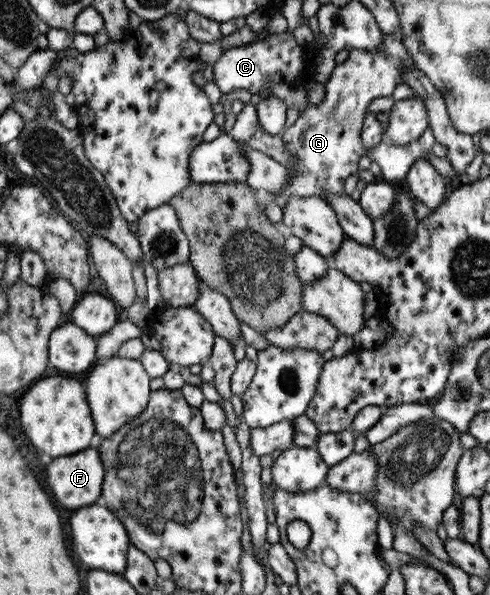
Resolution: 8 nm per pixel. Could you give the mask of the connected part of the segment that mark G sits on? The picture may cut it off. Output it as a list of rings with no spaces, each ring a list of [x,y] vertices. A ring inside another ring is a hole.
[[[395,31],[391,34],[383,34],[380,40],[380,45],[376,48],[376,51],[351,49],[348,52],[347,57],[343,62],[334,65],[332,73],[322,81],[324,96],[319,104],[306,106],[305,110],[299,114],[295,123],[285,132],[280,135],[283,148],[286,153],[291,154],[291,158],[295,160],[296,166],[287,168],[290,174],[290,182],[288,186],[284,188],[279,194],[275,195],[275,202],[279,207],[283,208],[286,205],[289,197],[312,197],[330,195],[331,193],[343,194],[343,181],[350,174],[354,174],[357,170],[357,162],[362,156],[367,156],[372,162],[375,162],[381,169],[381,175],[387,182],[392,182],[404,178],[404,174],[413,163],[427,160],[427,155],[431,154],[431,147],[434,143],[433,134],[431,128],[427,128],[419,138],[408,142],[405,145],[391,145],[389,138],[385,136],[385,133],[381,134],[381,142],[373,147],[373,149],[363,149],[363,143],[359,138],[361,128],[363,128],[363,118],[365,118],[365,111],[367,105],[379,97],[391,96],[396,86],[403,84],[400,70],[404,66],[414,66],[411,55],[405,50],[402,43],[402,36],[400,31]]]

